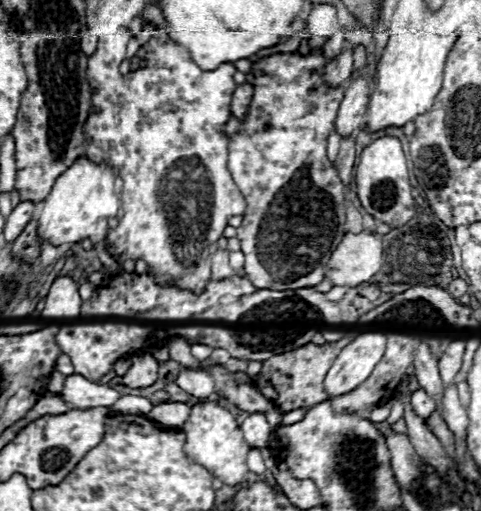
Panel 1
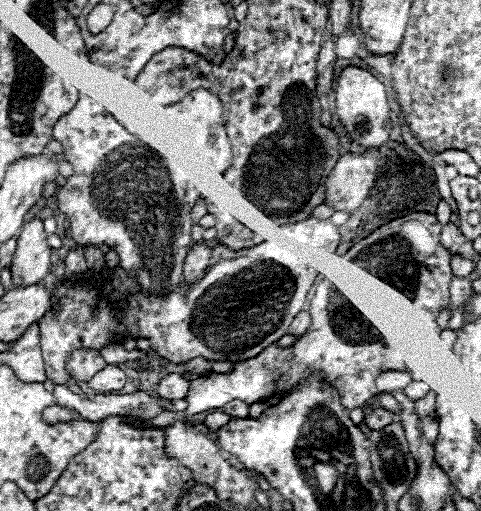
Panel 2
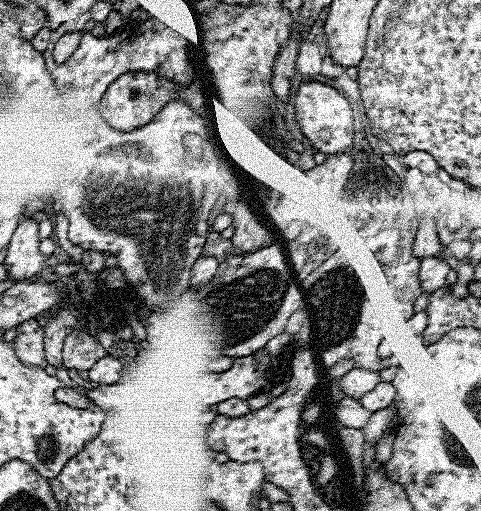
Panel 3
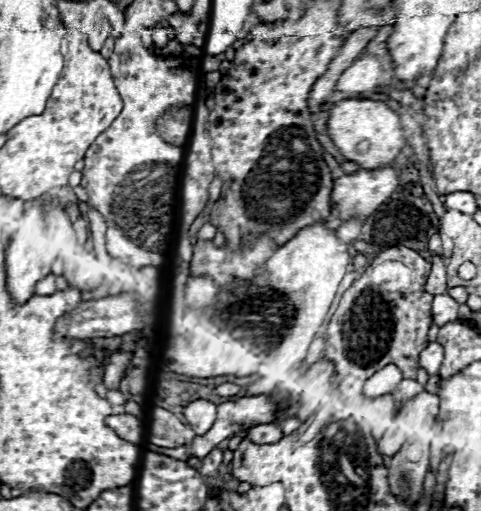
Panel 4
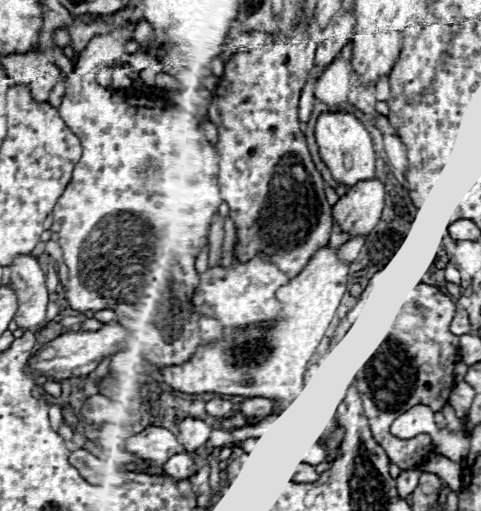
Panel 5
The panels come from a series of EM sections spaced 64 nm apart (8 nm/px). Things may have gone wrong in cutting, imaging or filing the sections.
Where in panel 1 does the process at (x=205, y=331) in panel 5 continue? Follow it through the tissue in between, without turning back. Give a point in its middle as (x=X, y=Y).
(x=220, y=259)

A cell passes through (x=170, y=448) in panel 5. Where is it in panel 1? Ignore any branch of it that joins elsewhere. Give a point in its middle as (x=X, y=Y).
(x=82, y=394)

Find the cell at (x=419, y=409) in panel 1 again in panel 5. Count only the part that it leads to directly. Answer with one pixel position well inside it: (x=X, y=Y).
(x=408, y=479)

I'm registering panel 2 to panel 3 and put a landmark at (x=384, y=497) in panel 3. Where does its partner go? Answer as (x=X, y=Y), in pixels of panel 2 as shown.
(x=433, y=484)

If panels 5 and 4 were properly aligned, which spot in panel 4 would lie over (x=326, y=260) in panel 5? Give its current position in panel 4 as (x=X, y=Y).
(x=327, y=225)

